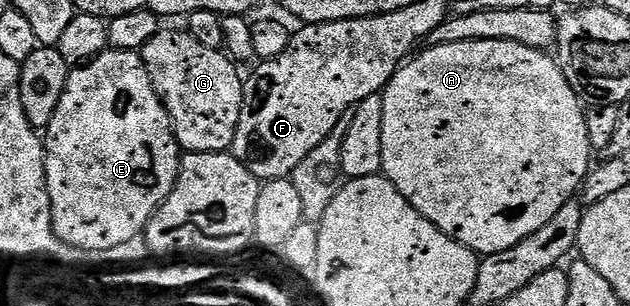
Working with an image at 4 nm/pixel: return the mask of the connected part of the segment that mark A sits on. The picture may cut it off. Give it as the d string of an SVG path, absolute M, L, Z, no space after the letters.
M482 39L481 41L457 41L456 43L450 43L449 45L437 45L436 47L428 46L426 50L427 51L420 50L414 57L408 58L381 92L383 97L382 174L386 175L389 182L394 185L394 187L396 187L397 190L402 193L429 222L440 227L446 235L452 235L458 243L464 243L465 246L472 247L476 253L483 257L492 255L493 253L501 253L505 249L509 249L513 245L525 241L525 237L529 237L529 233L537 233L537 229L541 229L541 225L553 221L553 213L557 213L557 209L561 209L561 205L570 203L576 198L577 192L582 188L583 180L586 179L588 171L590 171L593 166L593 152L589 145L589 129L585 129L585 107L584 104L579 104L579 99L581 100L580 92L574 91L569 85L569 81L565 77L565 73L559 68L558 62L556 62L552 56L550 59L550 57L547 56L550 54L548 54L546 50L538 47L517 45L513 41L485 41Z

